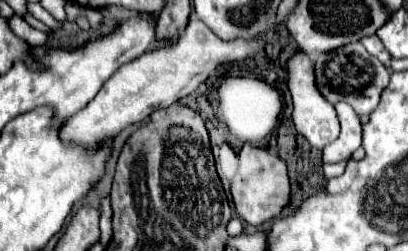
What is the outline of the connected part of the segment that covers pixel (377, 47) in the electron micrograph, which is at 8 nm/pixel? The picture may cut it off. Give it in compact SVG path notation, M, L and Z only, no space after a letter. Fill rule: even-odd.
M377 34L361 38L361 44L367 48L367 52L369 52L369 54L373 54L375 58L379 58L385 66L391 62L391 54L385 50L385 46L383 46L383 42L377 38Z

